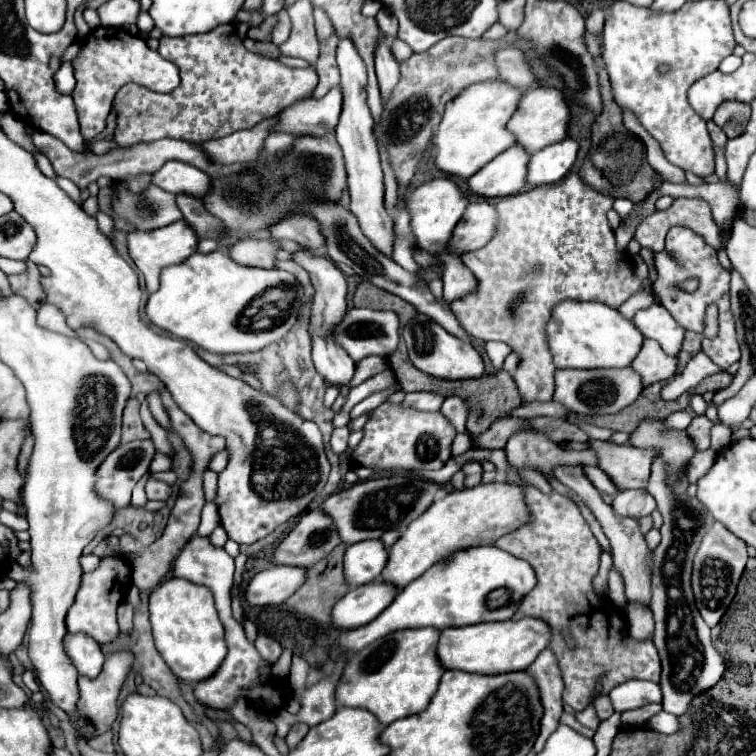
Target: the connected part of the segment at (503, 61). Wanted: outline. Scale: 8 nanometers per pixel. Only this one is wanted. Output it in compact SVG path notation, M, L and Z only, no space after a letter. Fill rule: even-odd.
M502 48L494 52L494 64L498 68L498 80L508 82L516 88L532 88L534 74L530 72L524 54L518 48Z

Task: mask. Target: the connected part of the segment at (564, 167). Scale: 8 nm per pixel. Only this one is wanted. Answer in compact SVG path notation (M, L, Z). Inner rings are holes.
M572 138L542 148L540 152L530 156L526 182L530 186L556 184L570 172L576 154L578 154L578 142Z

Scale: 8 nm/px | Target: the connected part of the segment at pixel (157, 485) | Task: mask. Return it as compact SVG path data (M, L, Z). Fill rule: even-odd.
M148 478L146 494L148 494L148 500L166 500L170 496L170 486L164 482L158 482L154 478Z

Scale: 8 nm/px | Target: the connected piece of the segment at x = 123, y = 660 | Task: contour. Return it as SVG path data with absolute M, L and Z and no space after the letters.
M116 650L106 654L102 672L96 678L88 678L88 676L78 676L78 690L80 690L80 700L78 700L78 716L84 716L88 720L94 722L96 726L96 734L108 732L112 722L116 720L116 702L122 690L122 684L126 682L126 676L130 674L134 664L134 652L132 650Z

